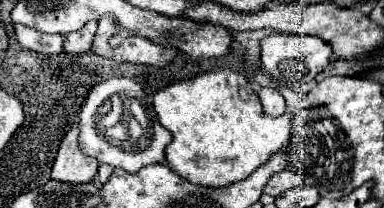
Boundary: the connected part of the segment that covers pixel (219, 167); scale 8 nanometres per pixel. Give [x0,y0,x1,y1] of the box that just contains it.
[154,67,292,187]

